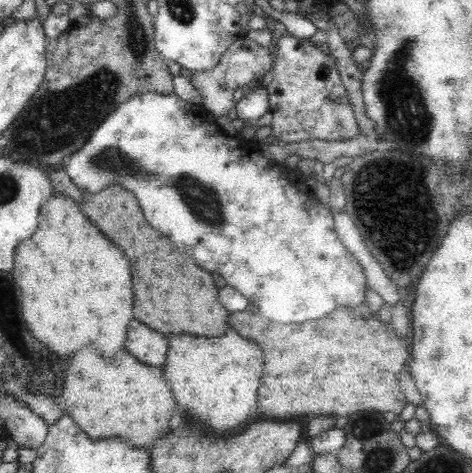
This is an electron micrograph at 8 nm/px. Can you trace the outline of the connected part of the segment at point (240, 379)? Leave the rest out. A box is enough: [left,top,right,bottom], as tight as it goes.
[126,320,264,438]

